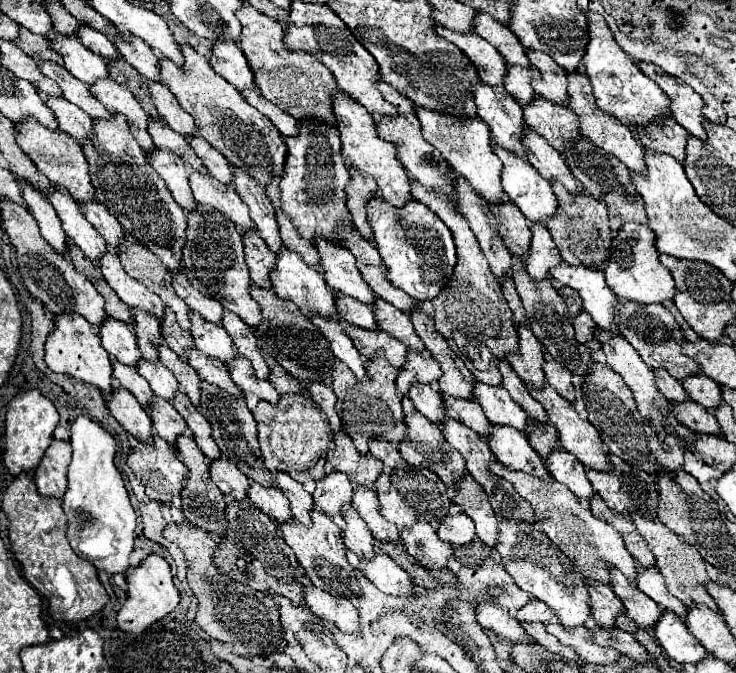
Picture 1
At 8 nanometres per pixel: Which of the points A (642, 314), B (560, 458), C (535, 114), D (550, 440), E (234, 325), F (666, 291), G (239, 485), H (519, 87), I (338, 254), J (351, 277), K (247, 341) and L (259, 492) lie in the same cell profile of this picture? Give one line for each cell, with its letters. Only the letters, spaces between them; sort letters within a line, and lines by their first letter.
A
B
C
D
E K
F
G
H
I J
L

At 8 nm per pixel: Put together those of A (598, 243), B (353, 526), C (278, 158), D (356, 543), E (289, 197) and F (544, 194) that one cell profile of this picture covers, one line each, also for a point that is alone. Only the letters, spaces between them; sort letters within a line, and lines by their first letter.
A
B D
C
E
F

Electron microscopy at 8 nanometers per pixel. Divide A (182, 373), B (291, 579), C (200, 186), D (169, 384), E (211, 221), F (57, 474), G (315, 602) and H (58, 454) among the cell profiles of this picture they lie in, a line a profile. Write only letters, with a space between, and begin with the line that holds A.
A
B
C
D
E
F H
G

